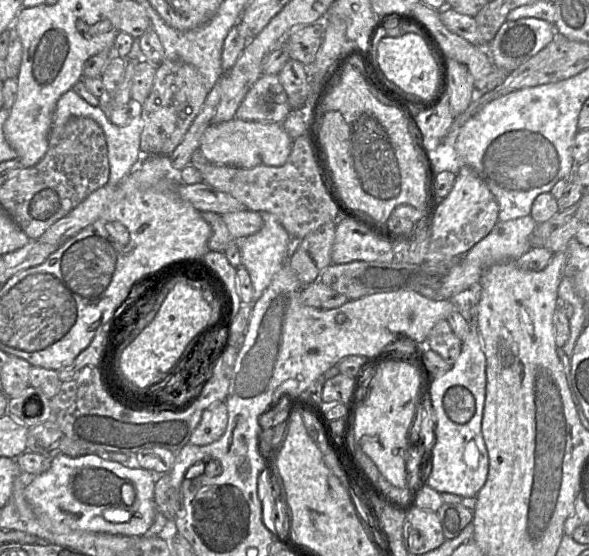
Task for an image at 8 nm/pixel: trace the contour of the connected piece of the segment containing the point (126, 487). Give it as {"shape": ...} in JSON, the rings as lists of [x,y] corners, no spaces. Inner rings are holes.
{"shape":[[[59,454],[51,459],[47,471],[30,476],[25,497],[34,510],[48,516],[55,532],[79,530],[142,536],[152,525],[157,512],[155,483],[155,474],[143,468],[129,468],[96,454],[79,457]]]}

